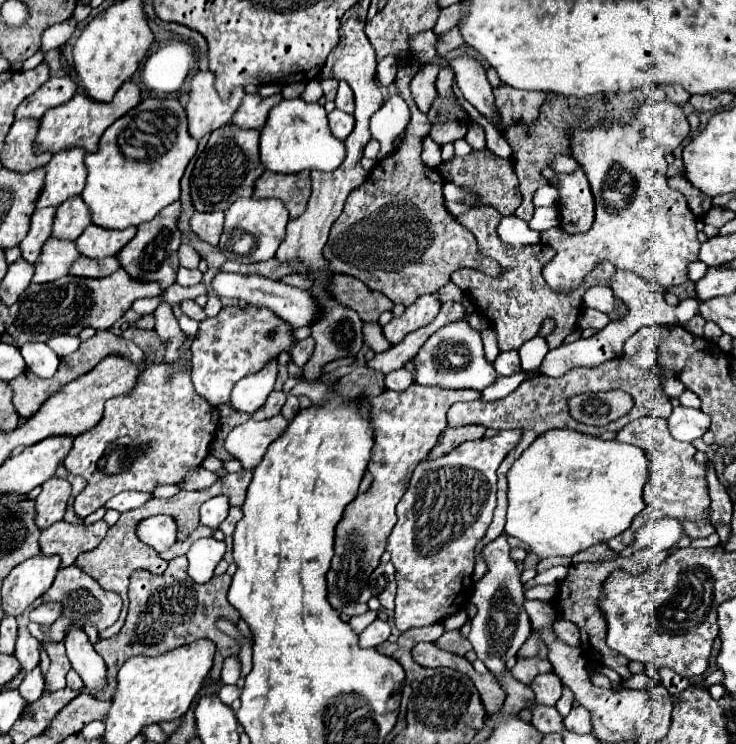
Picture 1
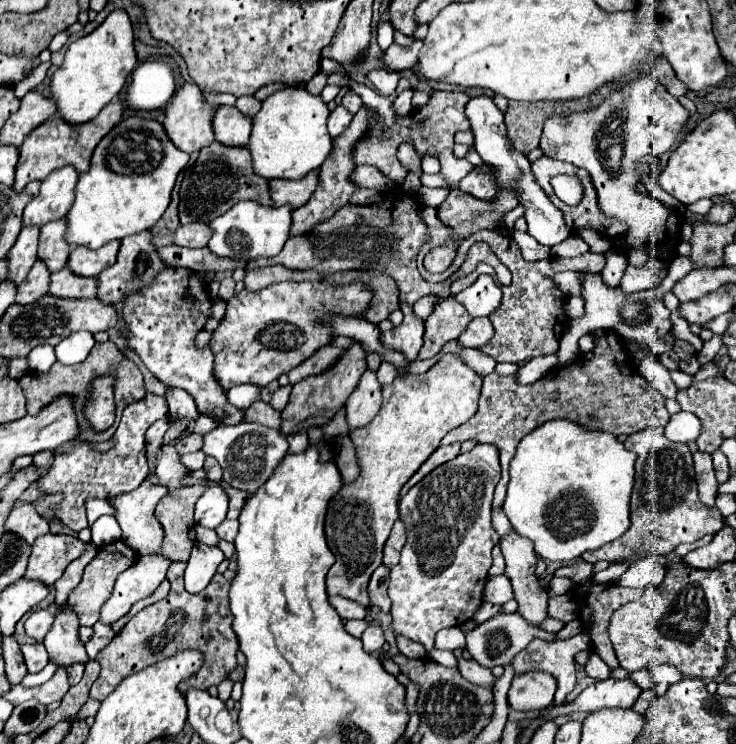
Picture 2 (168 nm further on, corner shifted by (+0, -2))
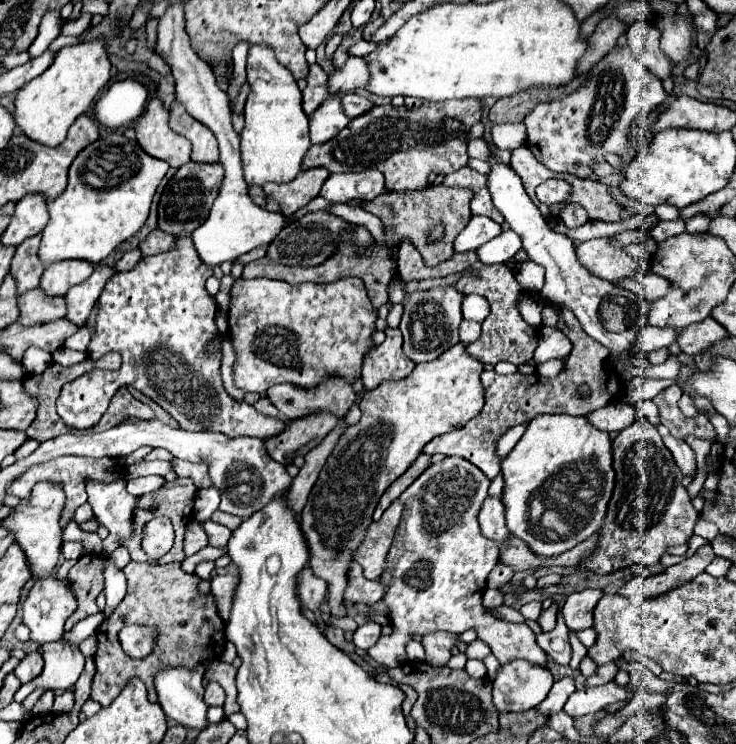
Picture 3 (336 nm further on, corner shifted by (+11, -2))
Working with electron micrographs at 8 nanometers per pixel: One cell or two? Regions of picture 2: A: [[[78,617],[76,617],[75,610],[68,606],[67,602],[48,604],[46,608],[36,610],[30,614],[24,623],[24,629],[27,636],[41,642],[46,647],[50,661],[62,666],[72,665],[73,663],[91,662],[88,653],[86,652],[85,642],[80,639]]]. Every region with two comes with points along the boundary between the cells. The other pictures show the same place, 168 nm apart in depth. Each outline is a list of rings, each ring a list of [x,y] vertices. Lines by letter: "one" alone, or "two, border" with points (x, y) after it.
A: two, border (59, 605), (50, 624), (51, 627), (43, 637), (43, 642)

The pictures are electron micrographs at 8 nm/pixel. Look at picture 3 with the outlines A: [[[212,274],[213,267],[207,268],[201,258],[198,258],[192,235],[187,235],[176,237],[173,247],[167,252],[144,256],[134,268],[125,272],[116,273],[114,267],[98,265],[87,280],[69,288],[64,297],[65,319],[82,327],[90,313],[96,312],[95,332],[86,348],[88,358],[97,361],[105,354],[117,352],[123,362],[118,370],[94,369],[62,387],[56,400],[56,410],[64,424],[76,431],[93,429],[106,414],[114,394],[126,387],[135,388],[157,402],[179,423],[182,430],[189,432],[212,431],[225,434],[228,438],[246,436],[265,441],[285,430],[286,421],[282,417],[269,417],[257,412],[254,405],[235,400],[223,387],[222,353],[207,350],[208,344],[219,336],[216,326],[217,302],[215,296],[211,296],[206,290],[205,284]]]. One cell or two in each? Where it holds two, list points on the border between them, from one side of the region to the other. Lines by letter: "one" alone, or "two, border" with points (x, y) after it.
A: two, border (115, 272), (102, 287), (95, 310)

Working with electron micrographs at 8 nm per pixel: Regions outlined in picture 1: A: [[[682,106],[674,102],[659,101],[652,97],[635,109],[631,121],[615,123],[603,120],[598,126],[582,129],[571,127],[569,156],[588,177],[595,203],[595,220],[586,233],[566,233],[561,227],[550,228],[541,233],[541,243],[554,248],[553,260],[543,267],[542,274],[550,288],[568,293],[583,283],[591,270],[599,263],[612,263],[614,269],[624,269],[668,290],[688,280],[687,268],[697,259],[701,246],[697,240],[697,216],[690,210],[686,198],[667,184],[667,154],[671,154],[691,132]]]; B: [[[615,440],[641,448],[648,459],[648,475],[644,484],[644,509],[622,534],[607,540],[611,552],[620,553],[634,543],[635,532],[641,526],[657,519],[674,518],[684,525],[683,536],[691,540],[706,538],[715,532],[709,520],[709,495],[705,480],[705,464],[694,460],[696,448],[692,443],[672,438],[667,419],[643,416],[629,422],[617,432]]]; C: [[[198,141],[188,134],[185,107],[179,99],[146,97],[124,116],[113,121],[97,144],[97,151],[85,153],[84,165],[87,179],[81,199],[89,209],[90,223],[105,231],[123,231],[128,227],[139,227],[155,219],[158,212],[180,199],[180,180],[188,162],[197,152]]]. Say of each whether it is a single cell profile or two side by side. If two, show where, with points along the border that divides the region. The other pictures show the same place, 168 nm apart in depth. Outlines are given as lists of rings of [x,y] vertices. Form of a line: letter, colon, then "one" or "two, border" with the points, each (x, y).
A: one
B: one
C: one

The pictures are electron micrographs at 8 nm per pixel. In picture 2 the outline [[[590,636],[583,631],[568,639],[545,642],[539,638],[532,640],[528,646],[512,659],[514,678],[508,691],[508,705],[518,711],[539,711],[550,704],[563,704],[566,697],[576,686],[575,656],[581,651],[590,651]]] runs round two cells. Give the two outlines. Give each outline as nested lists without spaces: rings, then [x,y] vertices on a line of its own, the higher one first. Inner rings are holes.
[[[583,631],[576,634],[576,636],[568,639],[557,639],[554,642],[545,642],[539,638],[532,640],[528,643],[528,646],[524,648],[520,653],[517,653],[512,659],[511,666],[514,668],[515,676],[526,674],[526,672],[542,671],[547,672],[553,676],[557,682],[557,689],[555,692],[555,703],[563,704],[566,701],[566,697],[576,686],[576,667],[575,656],[581,651],[590,651],[591,640],[590,636]]]
[[[533,671],[515,676],[508,691],[508,705],[518,711],[539,711],[555,703],[557,682],[547,672]]]

